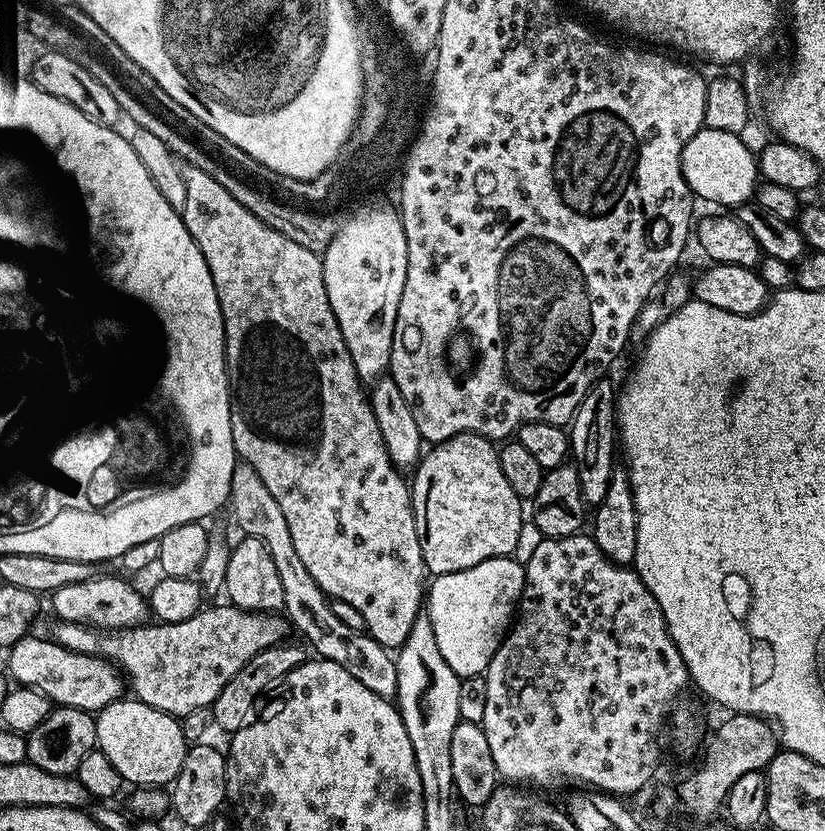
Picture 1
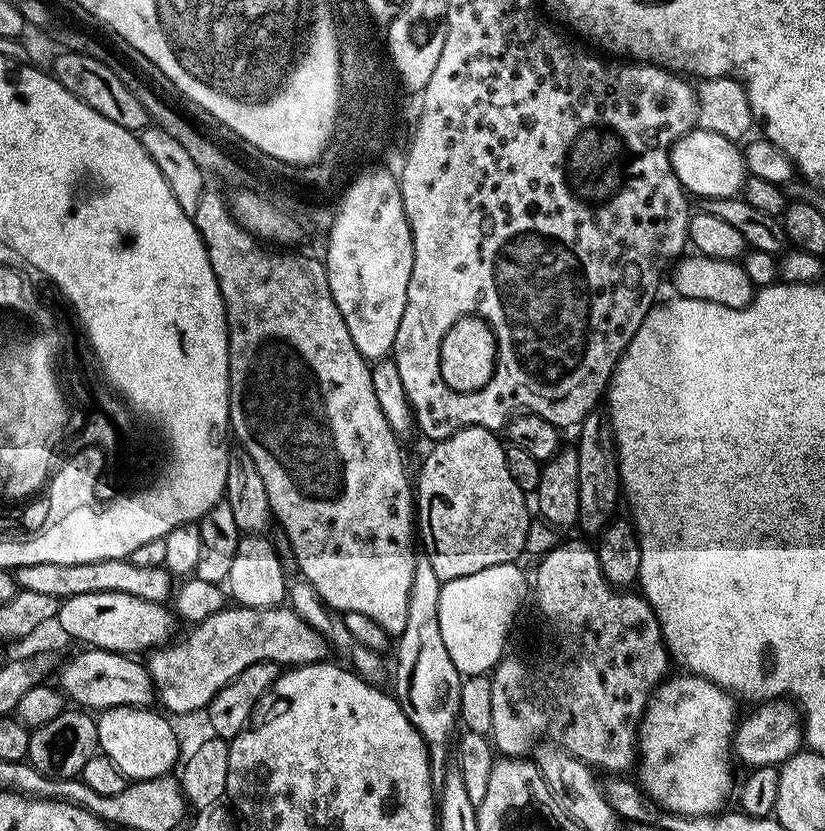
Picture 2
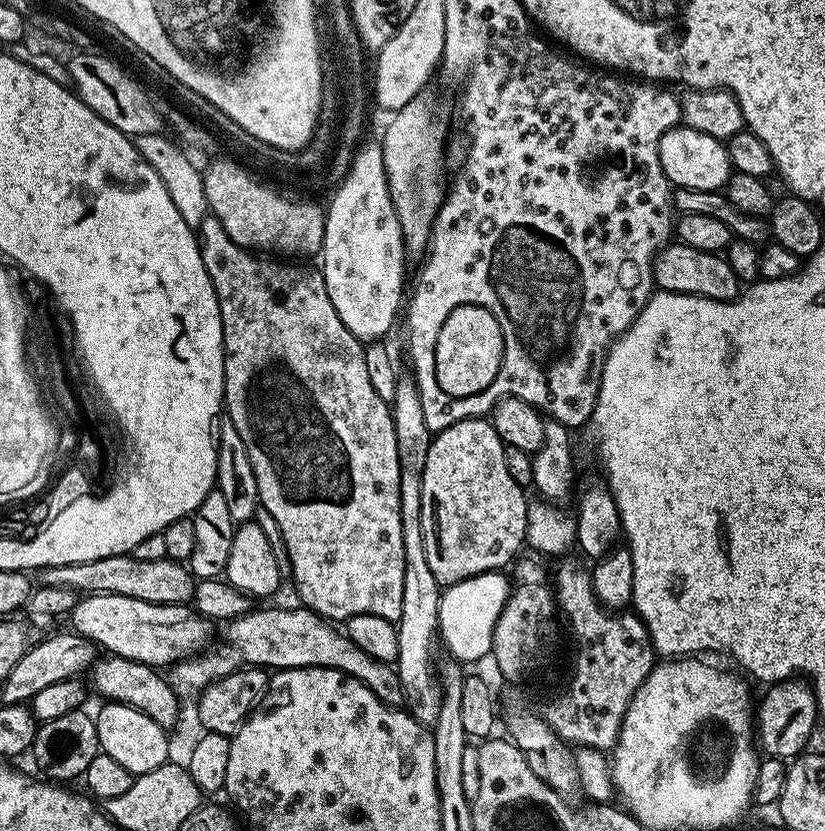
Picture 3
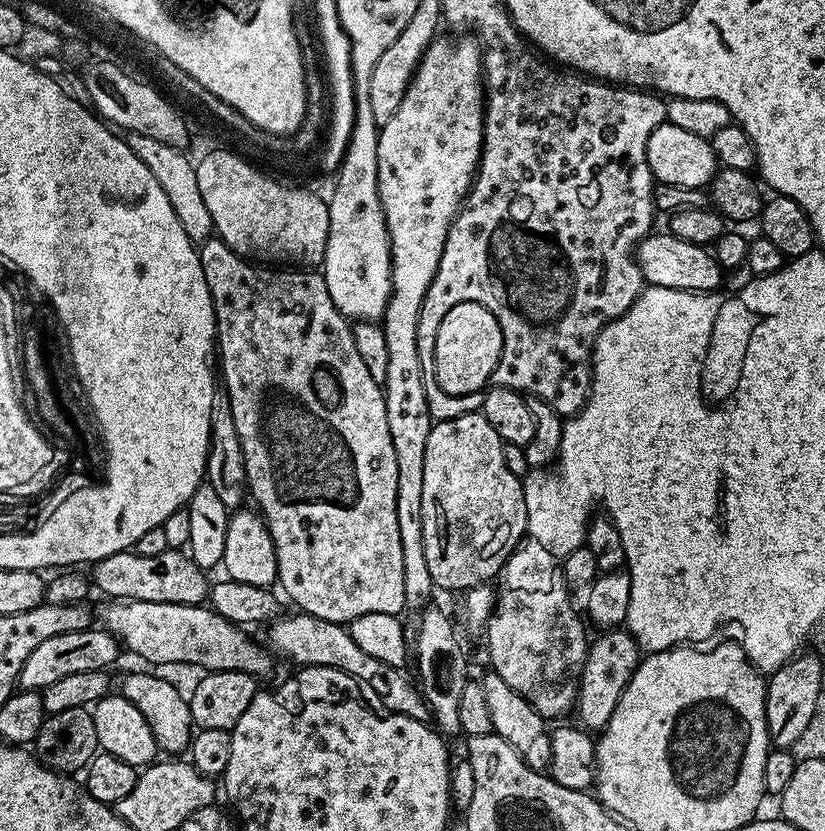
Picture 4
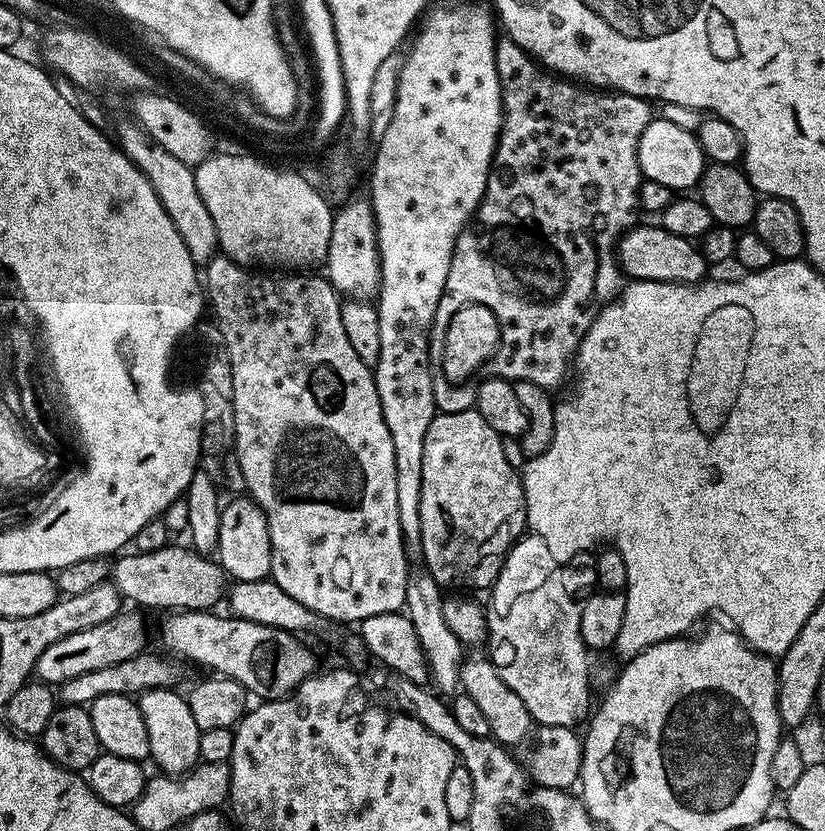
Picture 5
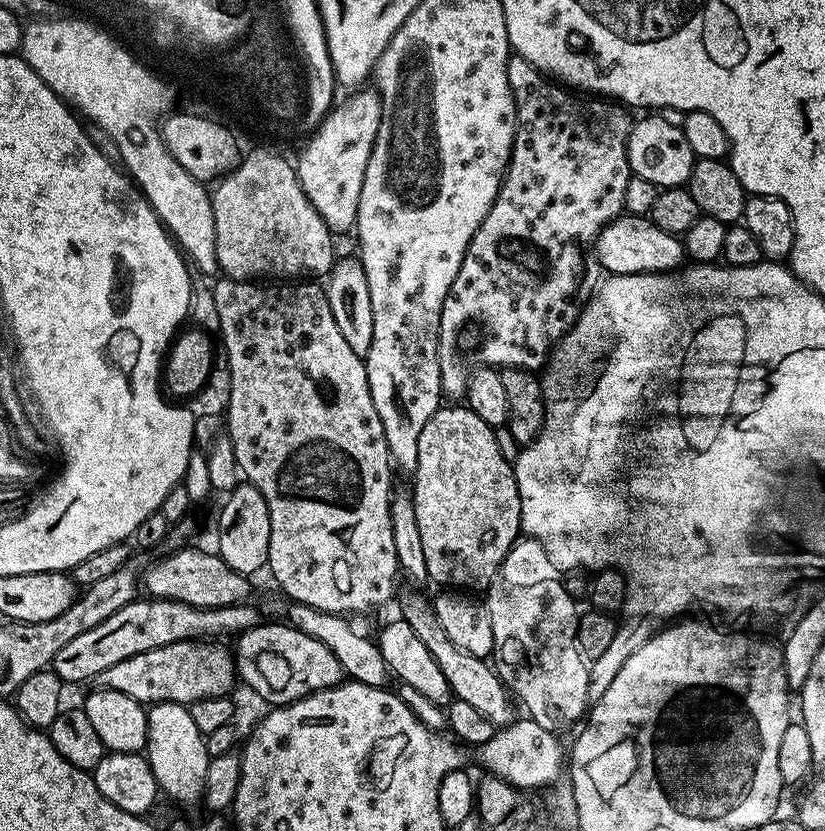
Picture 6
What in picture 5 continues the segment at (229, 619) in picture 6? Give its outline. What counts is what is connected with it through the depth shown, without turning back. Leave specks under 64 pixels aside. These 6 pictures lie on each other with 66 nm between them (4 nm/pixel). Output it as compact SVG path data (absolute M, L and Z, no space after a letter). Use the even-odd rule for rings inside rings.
M121 610L110 622L102 622L102 626L93 626L90 630L82 630L82 634L70 634L54 642L54 646L47 647L42 658L38 658L35 679L59 686L70 678L78 678L78 674L90 674L90 670L102 670L102 666L114 666L141 655L147 649L144 647L148 644L148 628L139 616L141 613L136 612Z

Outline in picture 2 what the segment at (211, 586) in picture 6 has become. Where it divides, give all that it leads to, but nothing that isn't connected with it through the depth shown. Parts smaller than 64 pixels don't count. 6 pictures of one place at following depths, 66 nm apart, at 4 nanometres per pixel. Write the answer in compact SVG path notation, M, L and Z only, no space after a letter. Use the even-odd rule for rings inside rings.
M131 558L103 560L102 562L78 562L77 564L37 562L35 566L22 566L15 569L14 575L19 591L50 594L58 601L70 598L74 594L117 592L118 594L134 594L134 598L146 598L158 604L167 601L167 596L169 599L174 592L174 577L167 568L134 566Z

